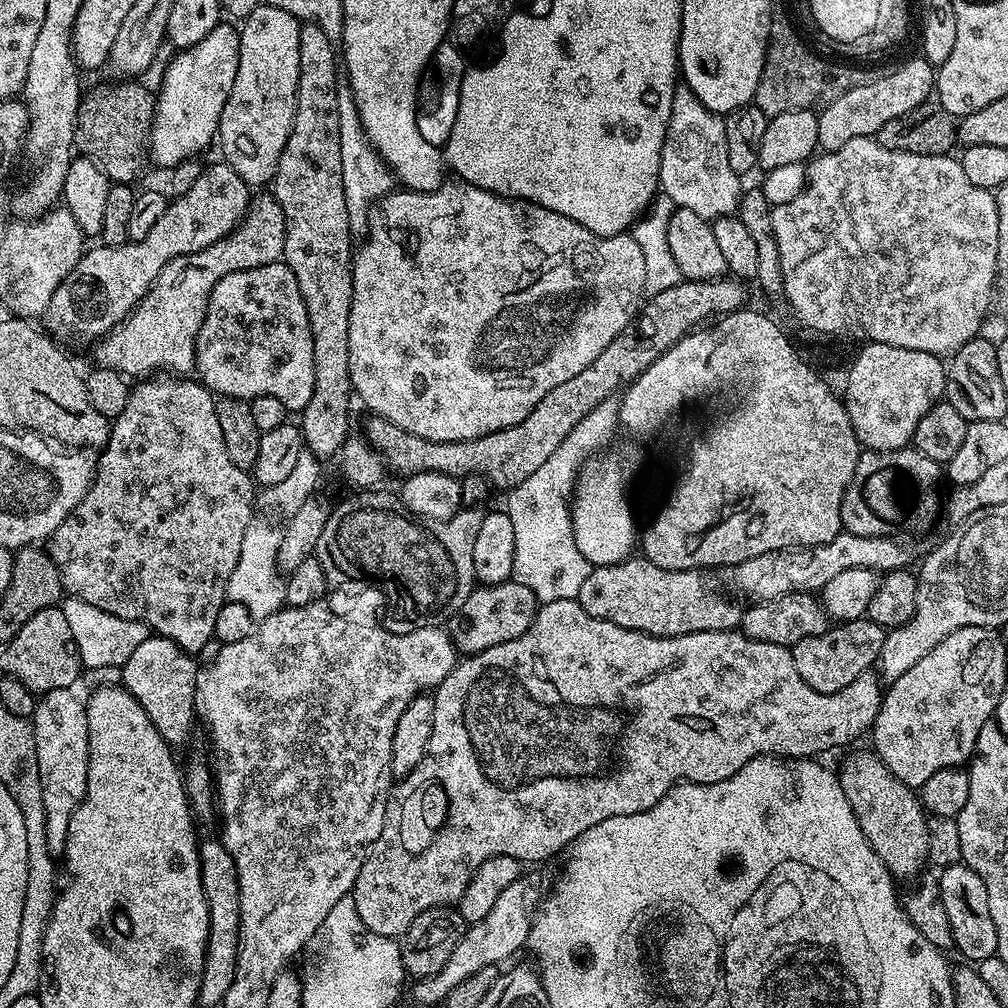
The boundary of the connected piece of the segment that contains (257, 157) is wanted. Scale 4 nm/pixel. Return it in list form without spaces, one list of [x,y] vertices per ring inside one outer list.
[[[262,2],[258,6],[254,6],[254,10],[250,10],[248,16],[243,17],[242,23],[239,25],[240,33],[240,53],[238,54],[238,74],[234,78],[234,86],[230,90],[230,98],[226,98],[226,106],[222,110],[222,118],[220,119],[220,131],[218,133],[218,148],[224,151],[223,159],[238,174],[238,178],[242,178],[249,186],[256,184],[271,185],[276,171],[278,170],[278,158],[282,158],[282,150],[286,146],[286,138],[290,138],[290,130],[294,122],[294,114],[296,113],[296,95],[298,94],[298,74],[300,73],[300,59],[298,58],[298,34],[300,33],[301,21],[297,20],[294,14],[286,14],[286,10],[278,10],[278,6],[270,6],[266,2]]]

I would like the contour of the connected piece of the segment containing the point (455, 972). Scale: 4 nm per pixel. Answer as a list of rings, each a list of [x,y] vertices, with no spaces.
[[[527,878],[515,880],[510,886],[506,886],[506,890],[498,894],[492,909],[486,913],[486,918],[482,918],[482,922],[474,922],[465,927],[462,938],[458,946],[454,946],[454,954],[450,954],[446,966],[442,966],[438,974],[430,974],[425,980],[416,980],[413,983],[413,998],[420,1004],[443,1005],[450,990],[454,990],[454,986],[458,986],[463,979],[470,978],[470,974],[476,974],[485,966],[503,965],[503,960],[510,959],[519,948],[523,949],[527,945],[532,925],[534,901],[537,899],[535,896],[536,888]]]

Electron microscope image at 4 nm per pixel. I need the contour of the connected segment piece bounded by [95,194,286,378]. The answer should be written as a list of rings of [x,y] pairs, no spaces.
[[[271,194],[257,195],[249,204],[244,219],[229,236],[223,236],[218,242],[214,242],[214,246],[206,246],[206,250],[174,258],[165,266],[162,274],[158,274],[156,281],[150,286],[148,293],[136,304],[136,309],[118,328],[113,328],[95,345],[95,348],[97,347],[95,363],[102,368],[113,368],[128,378],[133,378],[132,376],[144,378],[161,370],[168,374],[191,373],[196,362],[196,335],[202,326],[202,318],[208,309],[208,299],[214,286],[222,278],[226,278],[226,274],[277,263],[284,255],[285,246],[286,218],[282,214],[282,206],[278,206],[276,197]]]

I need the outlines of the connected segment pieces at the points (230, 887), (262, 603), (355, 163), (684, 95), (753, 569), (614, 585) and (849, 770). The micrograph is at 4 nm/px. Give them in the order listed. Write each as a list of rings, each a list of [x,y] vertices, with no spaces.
[[[219,839],[199,841],[200,873],[202,886],[206,894],[208,909],[212,915],[208,931],[208,949],[204,959],[204,973],[200,987],[199,1003],[219,1005],[223,1001],[226,990],[234,982],[234,970],[240,953],[240,891],[238,890],[238,874],[234,866],[234,858],[226,850]]]
[[[253,515],[246,526],[246,538],[242,538],[242,554],[238,554],[238,566],[234,566],[234,574],[230,574],[230,582],[226,586],[227,599],[231,603],[246,606],[256,622],[270,618],[270,614],[285,607],[284,580],[278,575],[276,566],[276,551],[280,545],[281,533],[281,525],[276,525],[270,517]]]
[[[341,82],[336,87],[338,98],[338,142],[342,142],[342,186],[346,194],[346,210],[353,237],[360,238],[367,233],[368,217],[377,200],[387,196],[394,188],[391,168],[373,148],[364,132],[356,100],[352,97],[350,86]]]
[[[687,86],[677,87],[662,146],[659,191],[668,194],[676,208],[694,210],[694,214],[711,222],[719,216],[733,215],[739,209],[740,180],[741,177],[730,167],[724,116],[706,110]]]
[[[841,530],[834,538],[830,538],[830,542],[819,544],[818,546],[806,546],[805,548],[783,548],[782,550],[774,550],[770,554],[758,554],[758,558],[746,558],[746,562],[731,565],[728,580],[741,592],[739,595],[752,596],[753,601],[773,600],[779,596],[786,594],[794,594],[795,592],[811,592],[819,593],[821,588],[826,586],[826,582],[830,582],[830,578],[836,577],[838,574],[844,573],[846,570],[858,570],[859,568],[869,568],[871,572],[883,574],[885,572],[893,572],[895,568],[908,568],[911,560],[916,555],[921,555],[920,548],[916,544],[911,544],[908,540],[900,540],[908,538],[897,538],[896,536],[859,536],[858,534],[850,534]]]
[[[643,558],[593,567],[576,599],[582,610],[599,620],[651,636],[685,636],[695,632],[730,632],[740,627],[742,604],[719,592],[703,571],[662,570]]]
[[[867,751],[846,757],[844,765],[838,768],[842,794],[846,794],[846,802],[850,802],[866,842],[870,842],[891,876],[897,881],[919,877],[929,863],[928,816],[924,806],[919,795],[886,767],[875,751]]]

